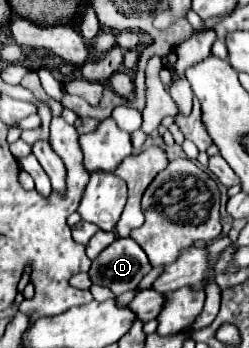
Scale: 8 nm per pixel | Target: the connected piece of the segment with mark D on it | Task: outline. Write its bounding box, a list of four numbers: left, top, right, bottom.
[89,239,151,295]

